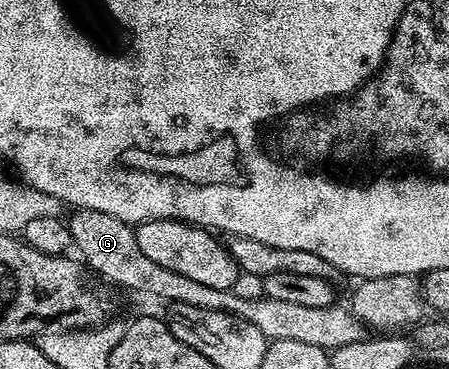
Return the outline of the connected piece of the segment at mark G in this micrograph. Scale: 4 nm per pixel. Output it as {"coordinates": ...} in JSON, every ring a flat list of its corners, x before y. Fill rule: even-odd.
{"coordinates":[[83,208,69,214,71,216,68,216,68,223,76,252,79,252,77,255,91,269,94,267,107,280,107,285,115,284,116,287,127,288,130,292,143,292,144,295,155,296,158,300,170,300,171,305,198,304,201,308,227,312,236,318,244,318,244,322,252,322,252,326,256,326,256,330,260,330,260,334,264,334,267,341,309,342,312,346,333,350,367,339,366,325,354,317,349,307,314,308,299,306,293,302,276,302,276,298,268,298,266,295,260,298,239,298,233,290,212,290,212,286,203,286,192,278,184,278,184,274,176,274,176,270,168,270,165,266,152,262,152,258,147,258,141,252,134,228,120,222,120,218]]}

